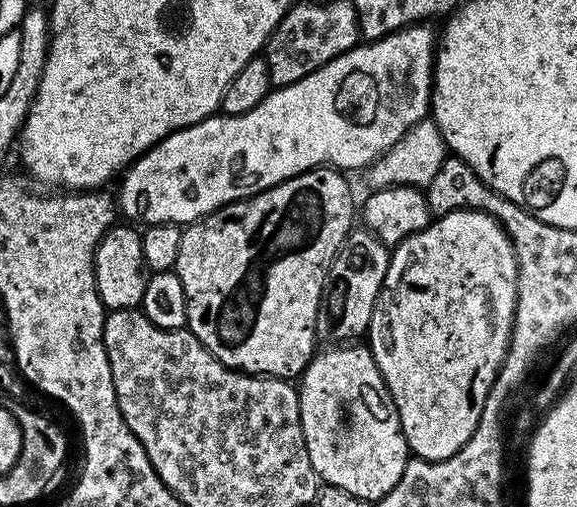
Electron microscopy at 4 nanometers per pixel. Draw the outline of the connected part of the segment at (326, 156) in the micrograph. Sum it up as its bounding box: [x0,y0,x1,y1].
[117,24,437,226]

